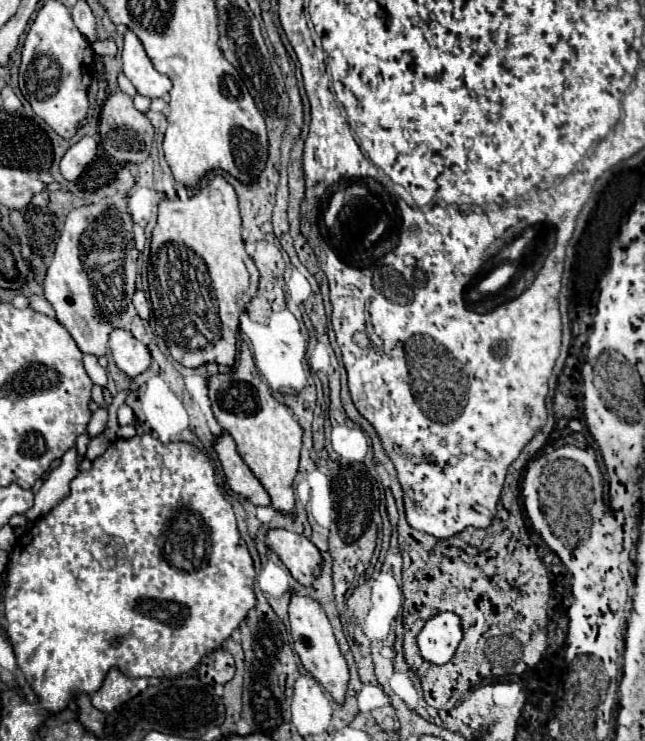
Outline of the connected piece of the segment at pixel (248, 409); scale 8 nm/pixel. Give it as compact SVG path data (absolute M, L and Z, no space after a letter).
M241 344L239 370L233 372L233 378L231 376L211 378L209 398L217 422L225 432L233 436L239 456L245 460L245 464L255 474L255 478L263 484L263 488L271 496L271 508L275 508L281 514L293 516L293 508L295 508L293 480L299 466L303 430L299 422L295 422L293 412L271 396L269 386L261 380L255 368L247 344Z

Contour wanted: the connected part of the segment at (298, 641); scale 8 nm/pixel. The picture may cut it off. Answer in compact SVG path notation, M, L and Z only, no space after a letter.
M293 594L291 602L289 602L289 620L291 620L293 646L301 658L301 664L333 696L333 700L337 704L343 704L347 684L349 684L349 668L347 668L343 654L339 652L339 646L337 646L337 640L333 636L327 614L319 606L319 602L315 602L313 598Z

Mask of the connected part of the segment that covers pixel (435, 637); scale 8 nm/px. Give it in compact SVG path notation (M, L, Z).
M439 612L417 636L421 656L431 664L447 664L463 640L461 618L455 612Z

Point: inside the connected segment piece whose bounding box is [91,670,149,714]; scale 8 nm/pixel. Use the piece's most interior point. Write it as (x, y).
(117, 689)

